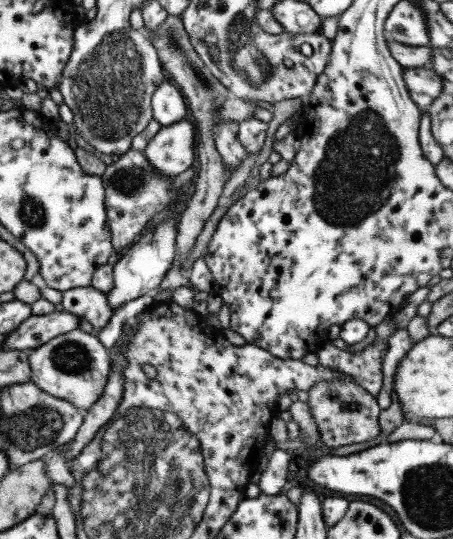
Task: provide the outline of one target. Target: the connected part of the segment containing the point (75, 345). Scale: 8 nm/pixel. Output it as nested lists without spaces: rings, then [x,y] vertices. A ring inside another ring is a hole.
[[[73,329],[65,334],[55,336],[35,349],[27,351],[29,363],[29,380],[49,395],[71,401],[79,412],[84,412],[97,401],[103,385],[107,383],[109,372],[108,350],[97,339],[97,335]]]

